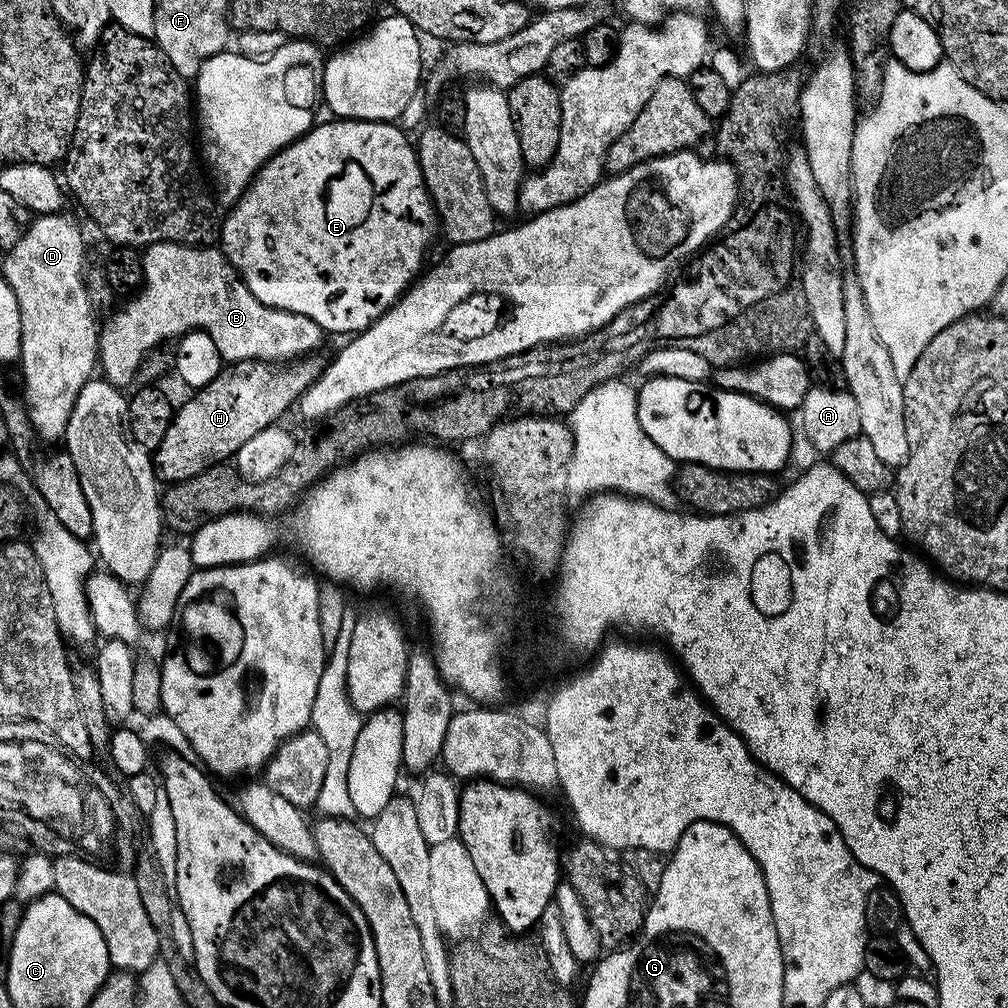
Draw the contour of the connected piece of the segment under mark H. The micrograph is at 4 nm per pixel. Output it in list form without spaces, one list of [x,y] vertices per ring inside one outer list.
[[[305,354],[283,367],[273,366],[266,360],[237,360],[221,367],[220,373],[196,392],[184,405],[175,409],[170,430],[166,430],[166,438],[154,450],[154,471],[161,481],[179,482],[194,478],[200,472],[205,472],[214,464],[231,461],[249,438],[254,438],[258,430],[266,430],[277,423],[276,420],[288,407],[295,405],[312,383],[324,373],[325,357],[320,354]]]

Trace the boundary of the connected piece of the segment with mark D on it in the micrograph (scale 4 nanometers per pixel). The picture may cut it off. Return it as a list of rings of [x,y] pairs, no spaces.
[[[40,214],[29,223],[27,230],[24,232],[22,239],[12,248],[7,249],[4,260],[4,272],[2,278],[10,286],[10,290],[14,290],[14,298],[18,298],[18,306],[20,307],[20,317],[22,318],[22,342],[20,343],[20,359],[18,361],[18,371],[24,382],[24,390],[22,399],[24,405],[28,408],[28,420],[32,424],[33,433],[37,437],[40,436],[44,440],[63,441],[64,431],[66,430],[66,422],[70,422],[70,414],[74,410],[74,402],[78,398],[78,394],[82,390],[82,386],[86,386],[86,382],[93,379],[94,373],[98,368],[98,320],[92,317],[92,300],[93,297],[88,291],[86,276],[84,272],[84,236],[80,233],[80,228],[65,214]]]

